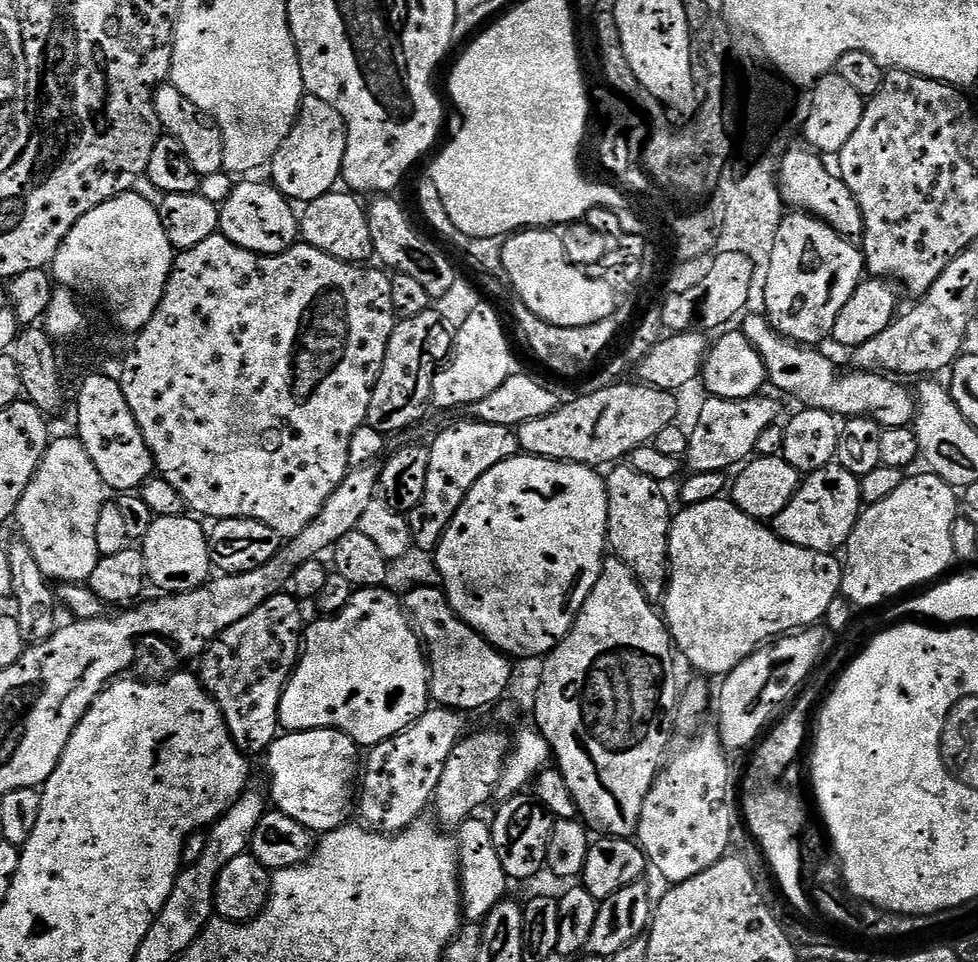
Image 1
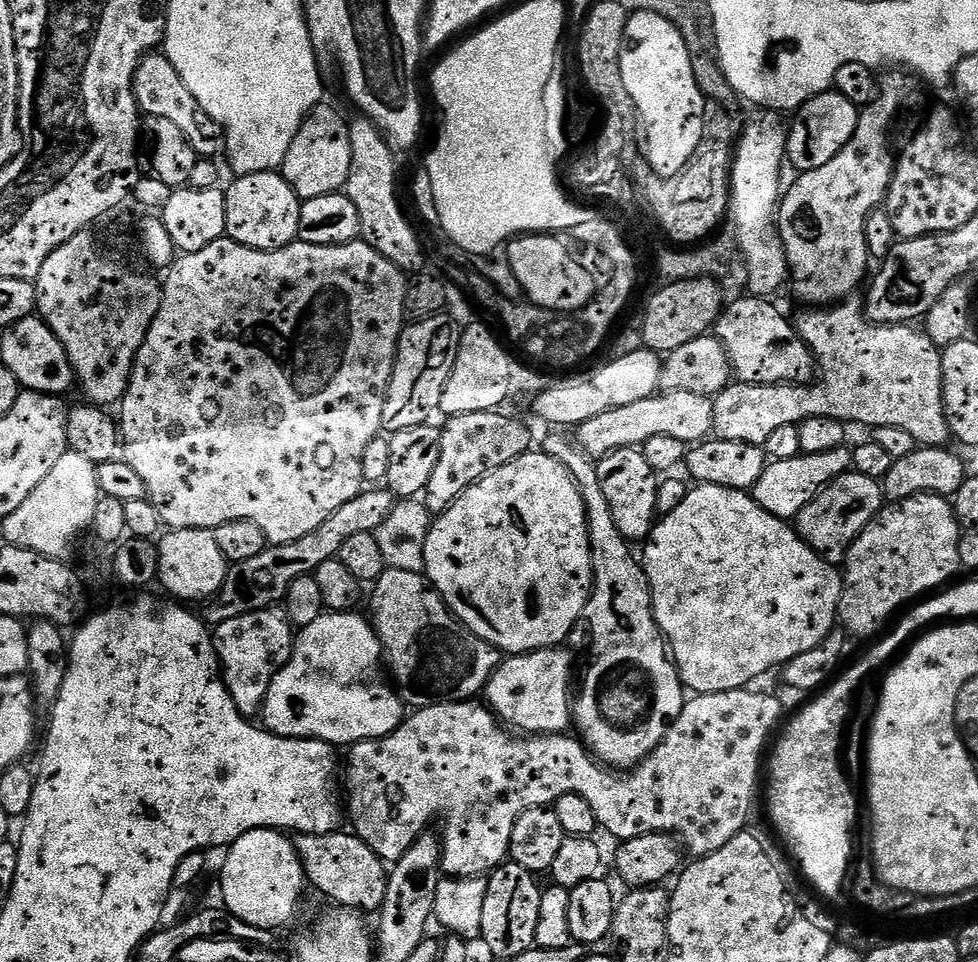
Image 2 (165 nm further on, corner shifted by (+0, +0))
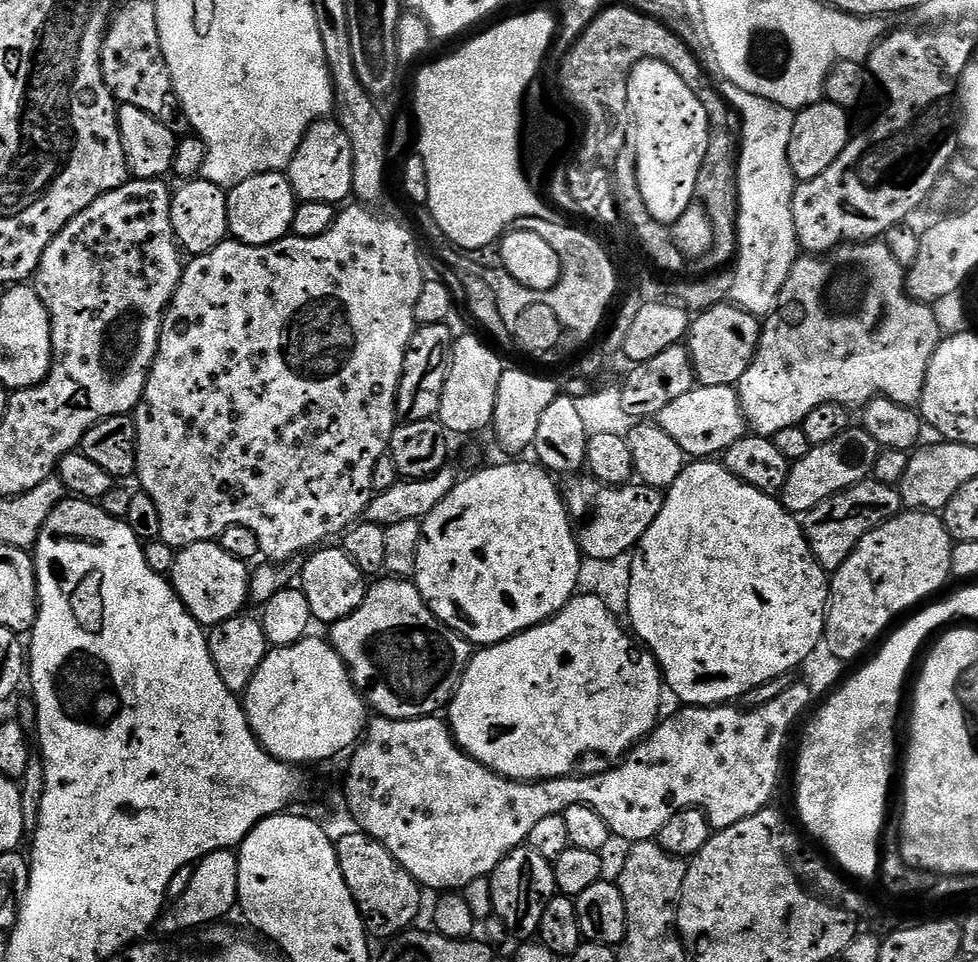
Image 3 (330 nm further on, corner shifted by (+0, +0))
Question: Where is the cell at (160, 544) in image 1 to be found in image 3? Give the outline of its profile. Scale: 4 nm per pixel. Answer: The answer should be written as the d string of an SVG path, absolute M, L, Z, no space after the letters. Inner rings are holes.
M210 540L177 551L170 583L201 626L215 626L241 615L245 611L244 603L250 600L249 565Z

